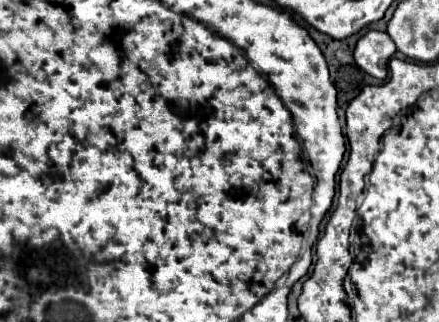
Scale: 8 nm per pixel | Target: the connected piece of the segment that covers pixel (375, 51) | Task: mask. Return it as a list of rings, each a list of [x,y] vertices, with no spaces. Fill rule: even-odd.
[[[369,30],[355,46],[355,62],[367,74],[383,80],[387,76],[389,60],[395,54],[395,44],[387,32]]]

